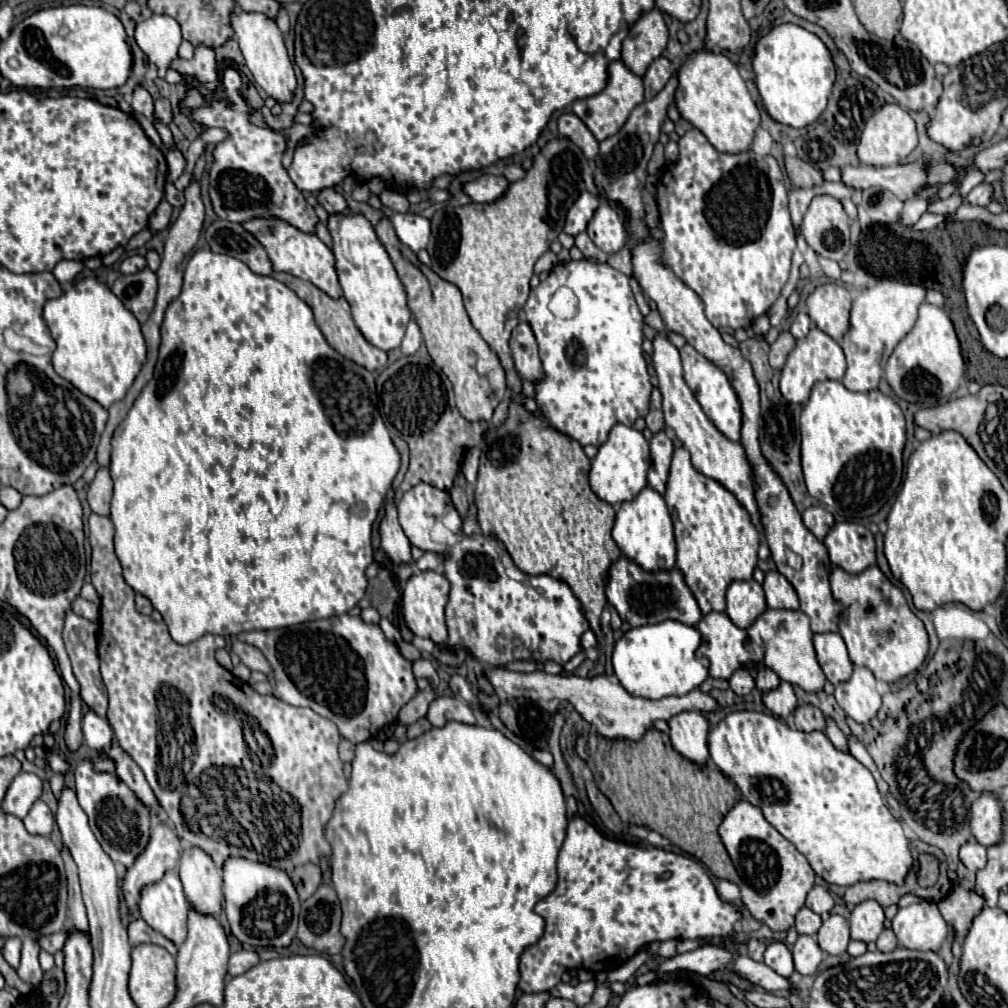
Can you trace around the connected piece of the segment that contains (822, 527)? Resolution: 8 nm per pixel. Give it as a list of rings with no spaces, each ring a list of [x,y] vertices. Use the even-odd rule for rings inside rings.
[[[808,507],[802,513],[802,519],[804,519],[804,525],[814,533],[814,537],[818,541],[824,541],[824,537],[828,535],[828,531],[834,525],[834,517],[828,511],[824,511],[822,507]]]

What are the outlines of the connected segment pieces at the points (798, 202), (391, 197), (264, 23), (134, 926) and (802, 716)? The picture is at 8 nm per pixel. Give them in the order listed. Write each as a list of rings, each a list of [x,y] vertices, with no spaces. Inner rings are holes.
[[[824,183],[822,187],[812,187],[812,189],[792,189],[788,193],[790,213],[792,213],[792,223],[796,227],[796,233],[800,231],[800,223],[802,223],[802,217],[804,217],[806,209],[808,209],[808,203],[812,201],[814,195],[822,195],[822,193],[832,195],[832,183]]]
[[[384,191],[384,193],[380,195],[380,201],[382,201],[386,207],[390,207],[390,209],[394,209],[396,212],[406,213],[409,211],[409,201],[404,195],[400,195],[400,193],[396,193],[396,191]]]
[[[238,9],[232,15],[232,27],[236,31],[236,41],[244,53],[244,59],[246,59],[246,65],[248,65],[252,77],[254,77],[254,83],[258,87],[262,87],[274,101],[290,103],[294,99],[294,91],[296,91],[298,81],[296,81],[294,67],[288,57],[282,33],[276,27],[276,23],[270,21],[262,13],[246,13],[246,11]]]
[[[132,917],[128,921],[128,943],[134,947],[134,945],[140,945],[140,943],[156,943],[160,947],[166,947],[172,955],[176,955],[176,947],[174,943],[170,943],[170,939],[166,939],[164,935],[160,935],[158,931],[154,931],[142,917]]]
[[[802,703],[794,709],[794,725],[802,731],[812,731],[812,729],[824,729],[824,715],[818,707]]]

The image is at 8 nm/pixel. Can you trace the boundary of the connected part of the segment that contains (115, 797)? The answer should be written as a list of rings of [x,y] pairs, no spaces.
[[[82,761],[76,767],[76,795],[80,801],[80,807],[88,815],[90,829],[96,835],[102,849],[110,855],[114,863],[122,863],[126,869],[134,865],[136,857],[146,849],[150,841],[150,823],[152,813],[150,807],[146,807],[122,779],[118,779],[114,773],[108,771],[96,771],[92,761]]]

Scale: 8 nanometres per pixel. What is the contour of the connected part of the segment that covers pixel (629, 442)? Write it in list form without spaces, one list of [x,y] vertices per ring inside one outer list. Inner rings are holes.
[[[616,423],[606,439],[606,443],[600,445],[598,455],[592,459],[590,469],[590,487],[592,491],[610,505],[620,505],[624,501],[634,499],[646,485],[646,473],[650,467],[650,449],[648,441],[640,431],[634,427],[626,427],[622,423]]]

